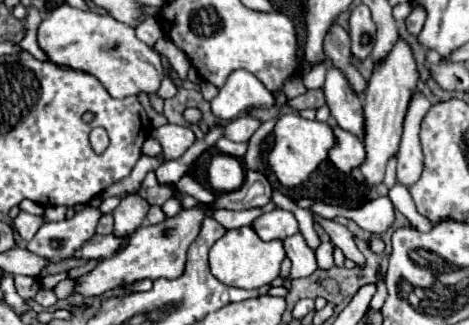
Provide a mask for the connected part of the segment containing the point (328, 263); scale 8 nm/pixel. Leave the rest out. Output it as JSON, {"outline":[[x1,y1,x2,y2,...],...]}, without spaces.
{"outline":[[330,241,322,243,316,249,316,261,318,261,320,269,332,269,334,267,334,245]]}

